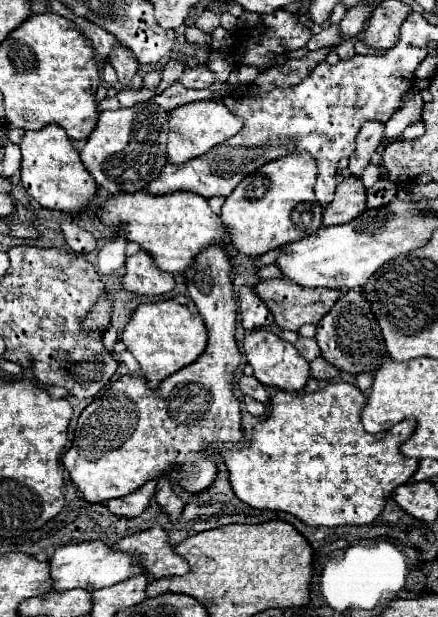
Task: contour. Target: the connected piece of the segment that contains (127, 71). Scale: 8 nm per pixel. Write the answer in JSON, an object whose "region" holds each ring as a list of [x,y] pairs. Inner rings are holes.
{"region":[[[117,44],[117,48],[111,50],[109,64],[115,68],[115,72],[119,76],[119,84],[131,86],[131,78],[135,76],[139,62],[135,60],[135,56],[123,44]]]}

